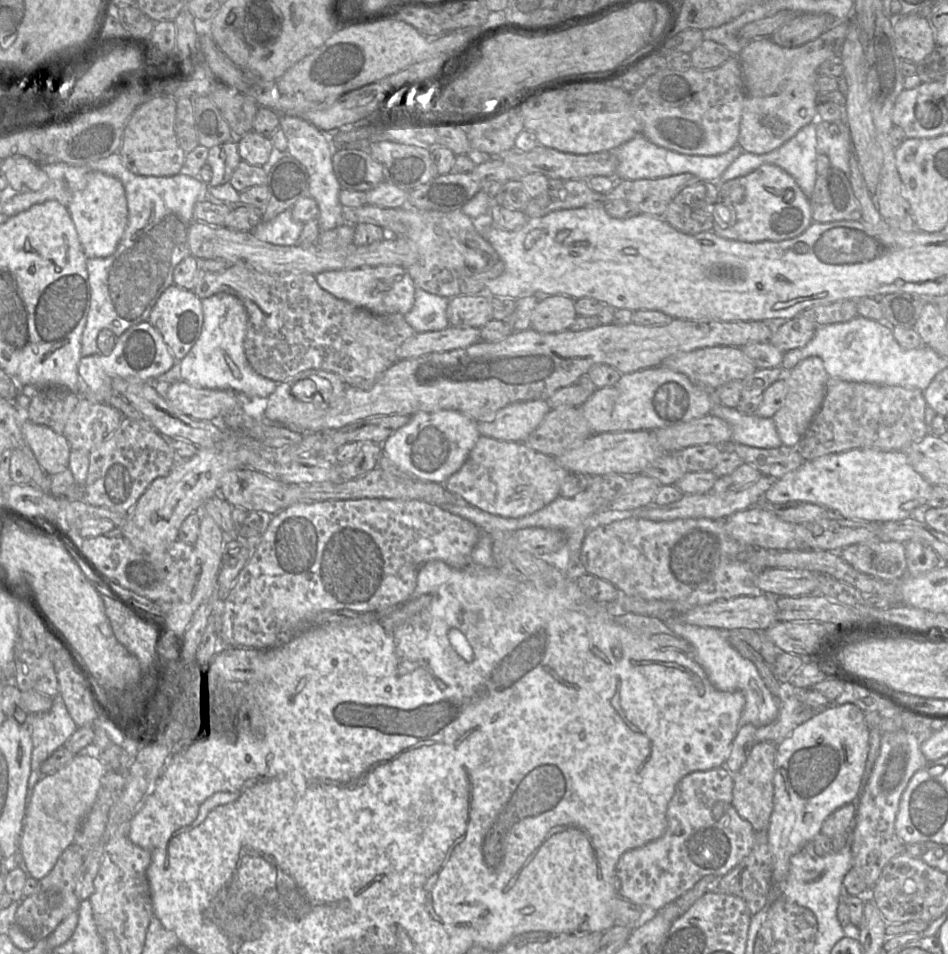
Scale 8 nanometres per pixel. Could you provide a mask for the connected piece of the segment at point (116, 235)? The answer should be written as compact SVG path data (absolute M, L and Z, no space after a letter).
M99 171L88 173L85 188L74 193L67 208L87 259L106 258L115 252L128 223L127 198L120 180Z

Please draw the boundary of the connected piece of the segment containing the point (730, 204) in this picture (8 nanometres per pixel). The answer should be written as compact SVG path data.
M771 164L762 165L746 176L719 183L713 215L712 231L718 236L748 243L789 240L802 234L813 223L810 198L801 191L791 175Z

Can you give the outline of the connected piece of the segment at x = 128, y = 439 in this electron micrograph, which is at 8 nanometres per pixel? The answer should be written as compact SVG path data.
M123 417L119 427L89 452L89 467L82 488L82 499L90 505L127 514L150 483L157 477L167 475L176 464L167 439L147 419Z

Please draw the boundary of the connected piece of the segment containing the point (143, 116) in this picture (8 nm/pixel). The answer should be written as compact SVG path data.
M155 97L140 105L128 119L118 153L125 167L134 174L165 177L181 173L186 153L179 146L175 133L176 105L177 100L171 97Z

